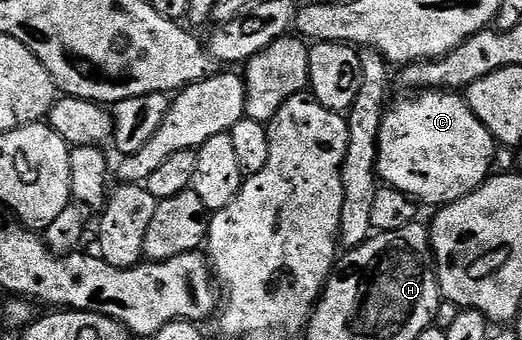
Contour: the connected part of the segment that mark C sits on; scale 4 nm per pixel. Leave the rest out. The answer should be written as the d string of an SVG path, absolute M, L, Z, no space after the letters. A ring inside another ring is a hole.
M433 89L419 95L408 95L405 101L398 102L393 109L391 106L385 112L380 142L376 148L376 172L387 188L405 193L421 206L439 207L470 195L488 180L493 172L492 160L496 157L496 149L498 142L492 138L478 115L470 111L467 100L459 92Z

